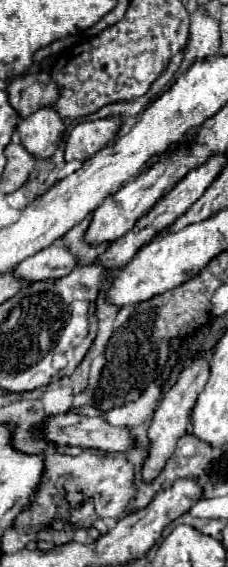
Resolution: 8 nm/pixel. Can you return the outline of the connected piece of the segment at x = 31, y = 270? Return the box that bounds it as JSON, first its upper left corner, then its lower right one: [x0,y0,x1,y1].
[16,244,78,282]

